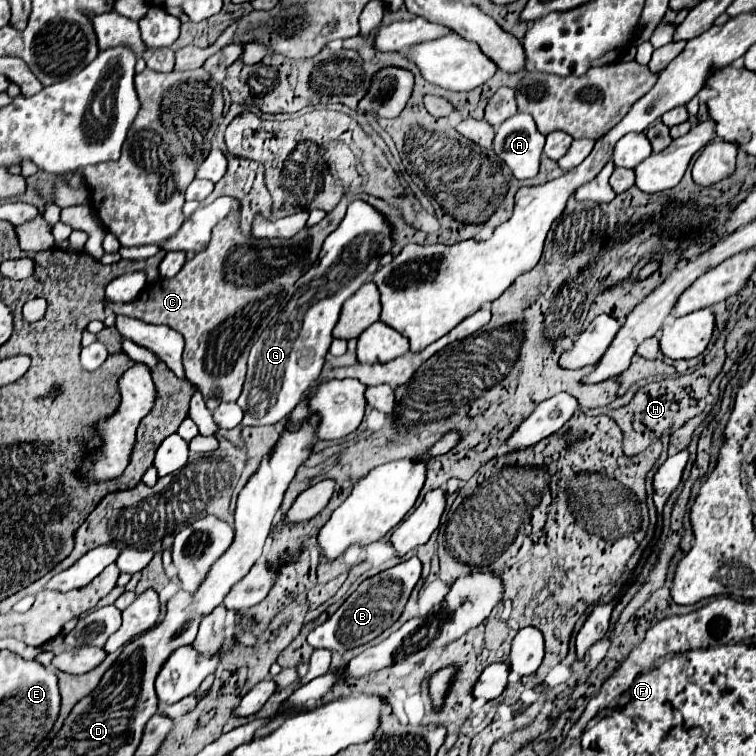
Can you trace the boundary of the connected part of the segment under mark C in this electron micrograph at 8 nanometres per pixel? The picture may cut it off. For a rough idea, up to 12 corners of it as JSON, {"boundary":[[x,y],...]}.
{"boundary":[[350,198],[290,240],[240,213],[172,280],[104,308],[186,340],[208,410],[238,400],[252,344]]}

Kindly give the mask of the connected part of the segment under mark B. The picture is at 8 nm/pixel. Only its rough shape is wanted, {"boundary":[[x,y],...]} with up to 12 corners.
{"boundary":[[412,556],[366,578],[324,624],[312,648],[346,652],[400,618],[420,580]]}

